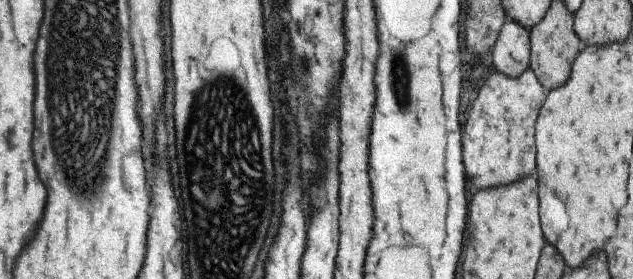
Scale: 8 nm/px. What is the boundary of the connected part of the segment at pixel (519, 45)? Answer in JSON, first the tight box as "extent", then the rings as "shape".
{"extent":[491,19,530,78],"shape":[[[507,19],[491,47],[492,63],[497,73],[517,78],[528,68],[530,40],[528,30]]]}

